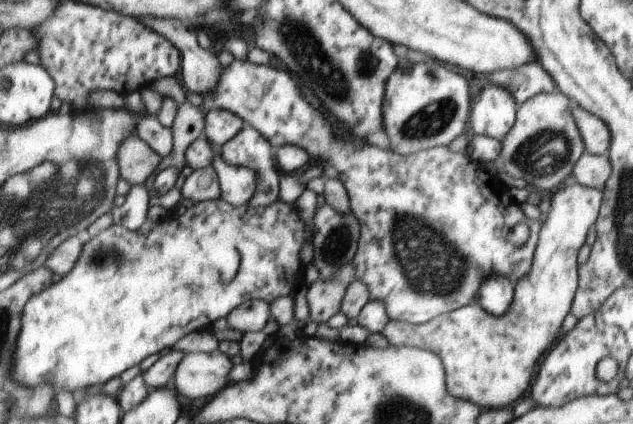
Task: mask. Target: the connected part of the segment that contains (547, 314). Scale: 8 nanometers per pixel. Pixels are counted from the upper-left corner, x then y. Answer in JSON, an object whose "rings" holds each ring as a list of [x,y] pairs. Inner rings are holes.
{"rings":[[[576,183],[561,185],[556,191],[550,193],[549,211],[543,221],[537,249],[534,250],[533,266],[527,275],[514,283],[513,302],[503,315],[489,315],[481,309],[477,303],[469,303],[467,307],[455,309],[447,315],[440,315],[420,324],[411,324],[395,320],[389,320],[379,331],[388,345],[409,346],[430,351],[442,360],[445,368],[446,387],[451,387],[456,399],[471,399],[470,403],[479,403],[479,407],[505,407],[507,403],[513,403],[529,385],[533,367],[541,353],[551,345],[555,339],[559,325],[563,317],[569,313],[573,293],[577,293],[577,251],[585,241],[585,235],[598,219],[598,211],[601,209],[602,191],[598,188],[583,187]]]}

